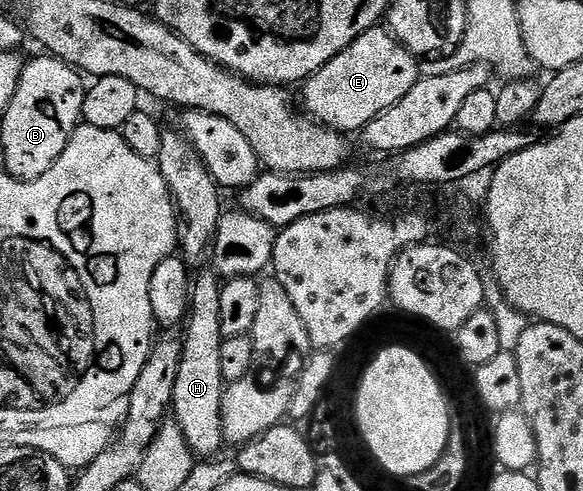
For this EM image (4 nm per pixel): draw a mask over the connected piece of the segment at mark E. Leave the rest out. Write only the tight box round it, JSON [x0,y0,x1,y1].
[304,30,419,133]

